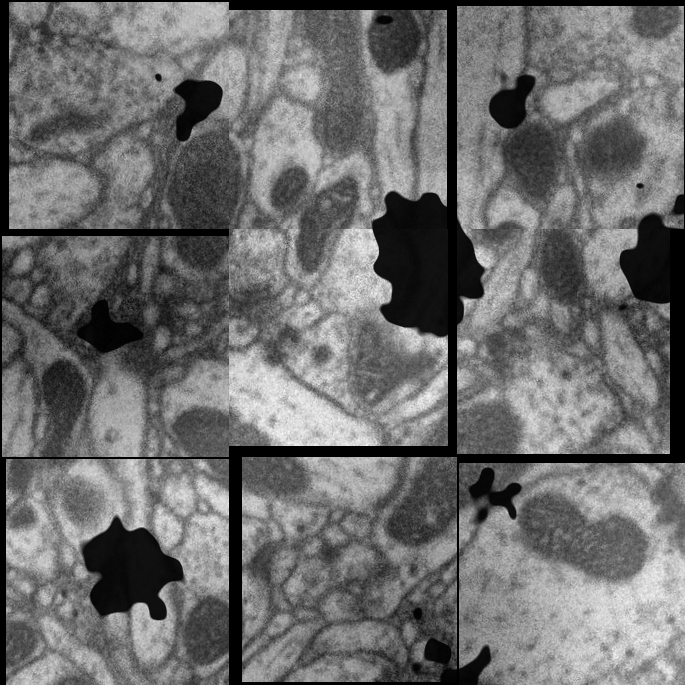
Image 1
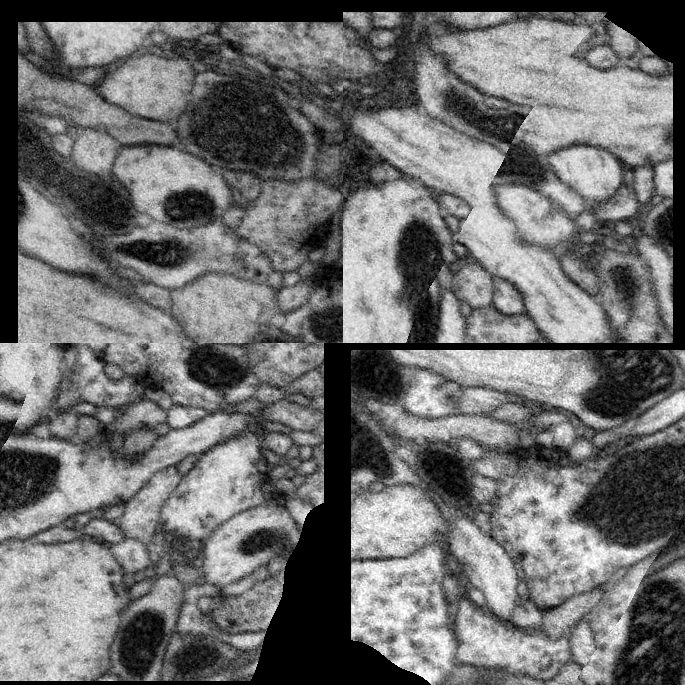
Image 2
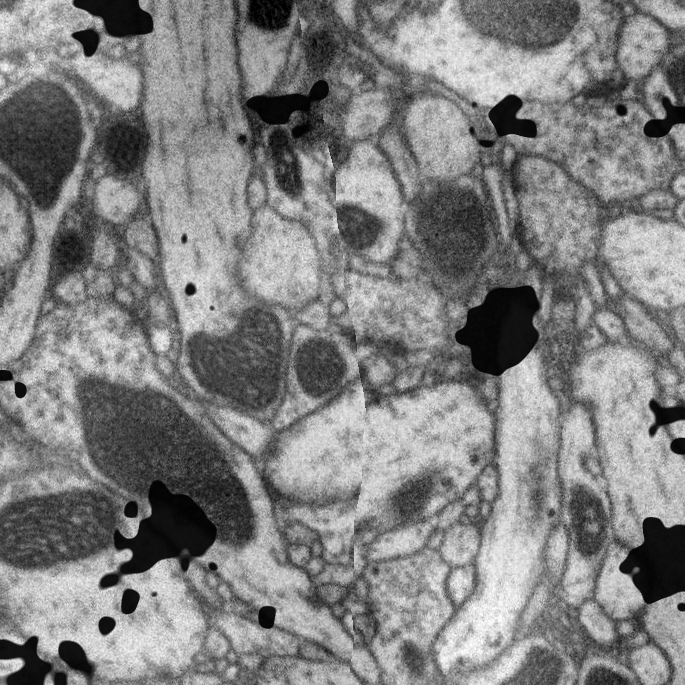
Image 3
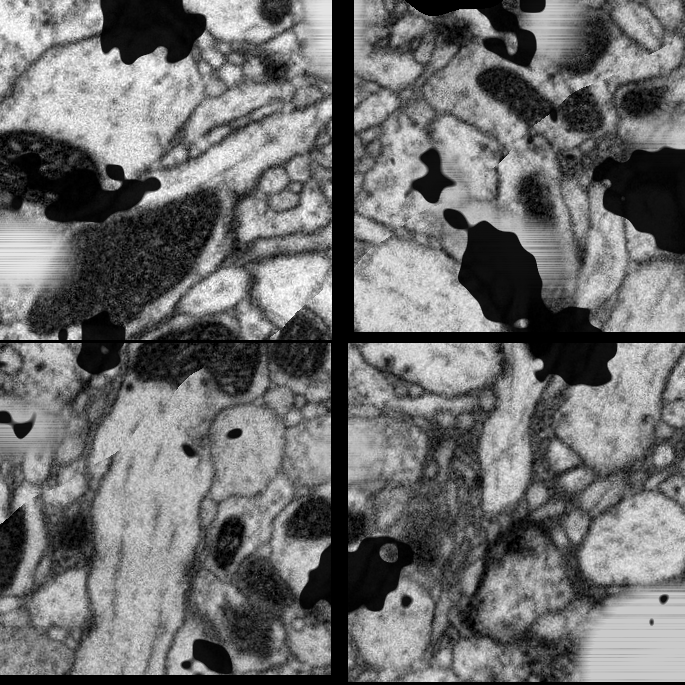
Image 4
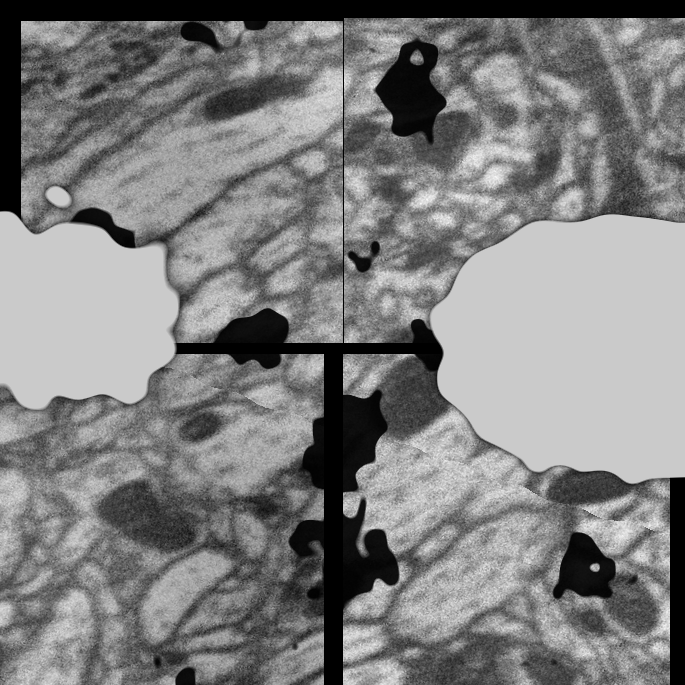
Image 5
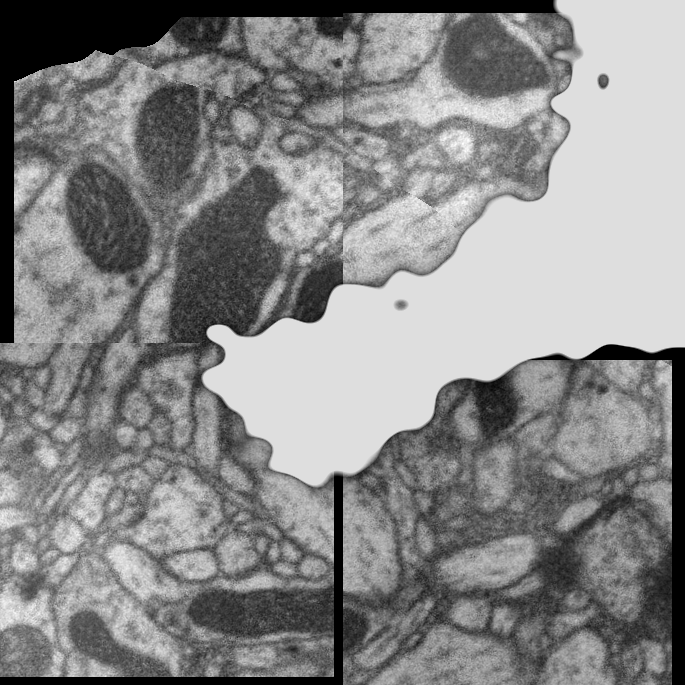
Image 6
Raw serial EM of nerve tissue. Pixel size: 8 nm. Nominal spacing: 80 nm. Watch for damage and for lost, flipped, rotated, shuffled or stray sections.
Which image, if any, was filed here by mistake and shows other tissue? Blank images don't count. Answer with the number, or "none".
5

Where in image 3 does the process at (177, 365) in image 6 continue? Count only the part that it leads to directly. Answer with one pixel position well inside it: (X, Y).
(339, 525)

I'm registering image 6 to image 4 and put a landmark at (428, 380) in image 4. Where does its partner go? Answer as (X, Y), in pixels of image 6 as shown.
(373, 505)

